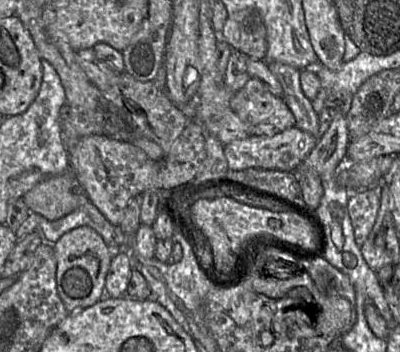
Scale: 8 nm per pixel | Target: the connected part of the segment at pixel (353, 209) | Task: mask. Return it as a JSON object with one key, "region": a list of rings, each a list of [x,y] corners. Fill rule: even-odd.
{"region":[[[381,185],[352,192],[348,201],[348,213],[354,230],[355,242],[362,246],[376,221],[381,199]]]}

